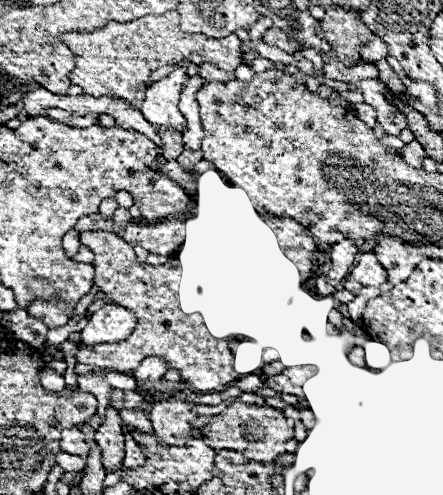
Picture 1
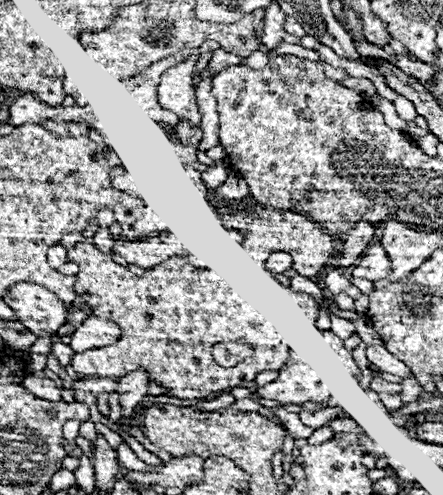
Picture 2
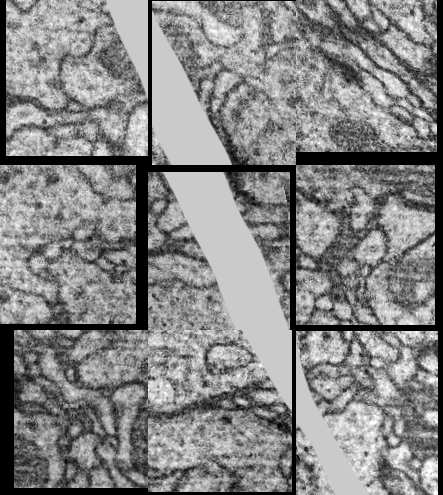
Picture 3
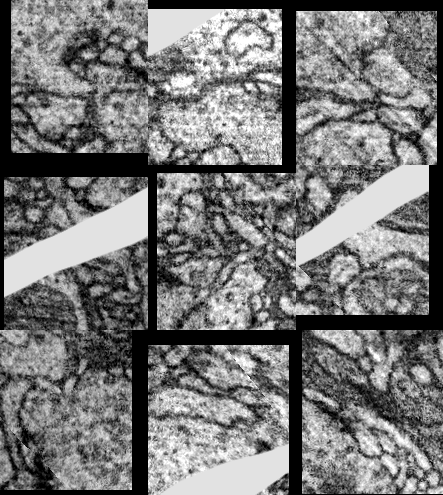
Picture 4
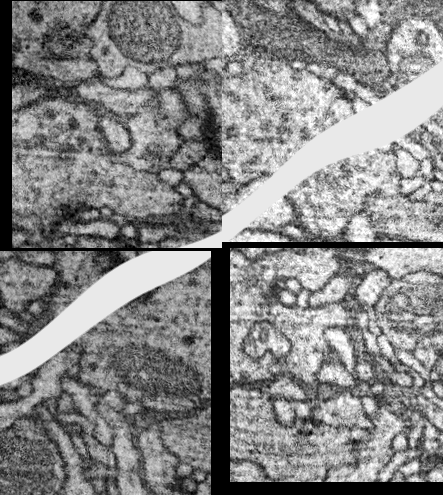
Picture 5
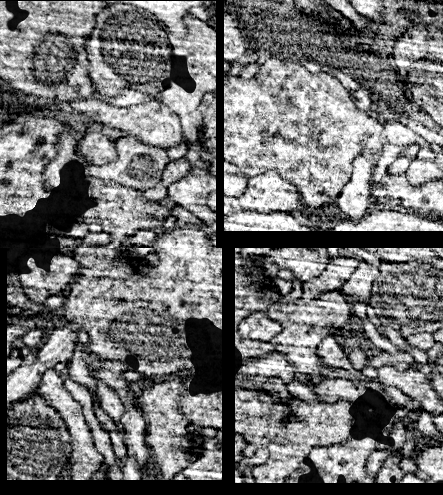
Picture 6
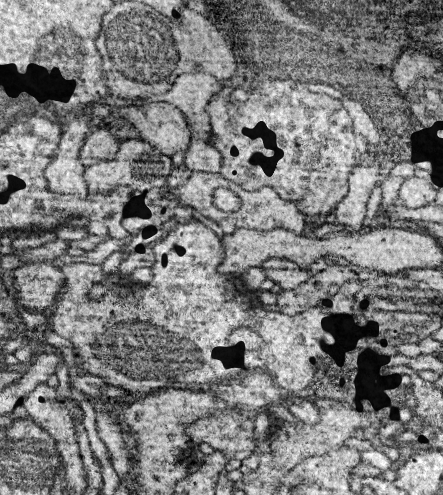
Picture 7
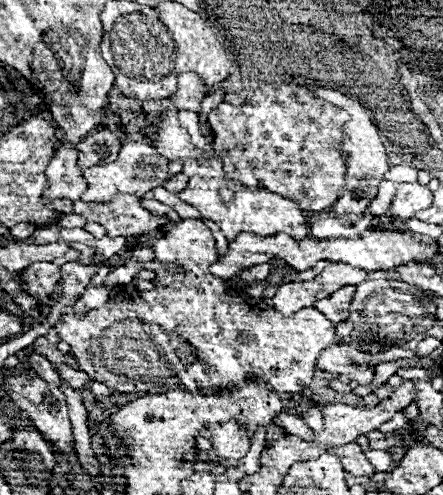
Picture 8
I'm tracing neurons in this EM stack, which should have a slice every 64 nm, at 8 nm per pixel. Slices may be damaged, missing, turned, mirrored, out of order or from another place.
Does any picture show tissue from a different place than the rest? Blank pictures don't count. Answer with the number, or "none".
none

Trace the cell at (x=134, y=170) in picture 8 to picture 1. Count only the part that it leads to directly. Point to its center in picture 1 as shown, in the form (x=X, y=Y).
(x=162, y=108)

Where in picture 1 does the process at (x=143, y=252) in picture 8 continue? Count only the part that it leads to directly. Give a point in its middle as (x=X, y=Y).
(x=164, y=239)

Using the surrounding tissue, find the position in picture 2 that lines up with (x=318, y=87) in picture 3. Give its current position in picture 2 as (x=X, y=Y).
(x=323, y=111)

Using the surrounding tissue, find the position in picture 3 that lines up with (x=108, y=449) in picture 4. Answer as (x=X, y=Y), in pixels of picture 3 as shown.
(x=299, y=114)

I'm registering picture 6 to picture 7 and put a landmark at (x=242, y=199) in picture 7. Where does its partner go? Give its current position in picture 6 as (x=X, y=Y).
(x=244, y=182)

